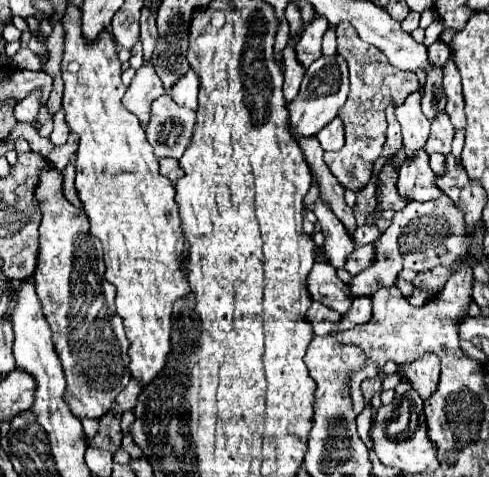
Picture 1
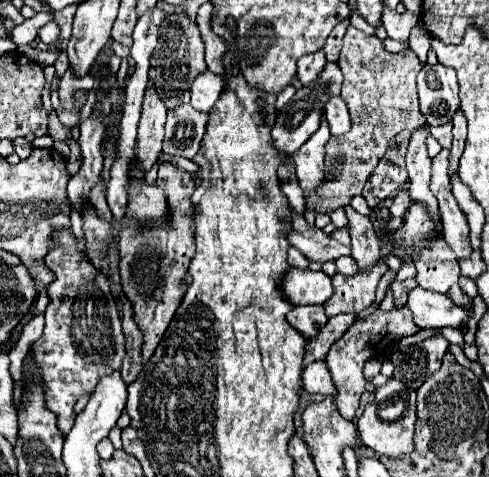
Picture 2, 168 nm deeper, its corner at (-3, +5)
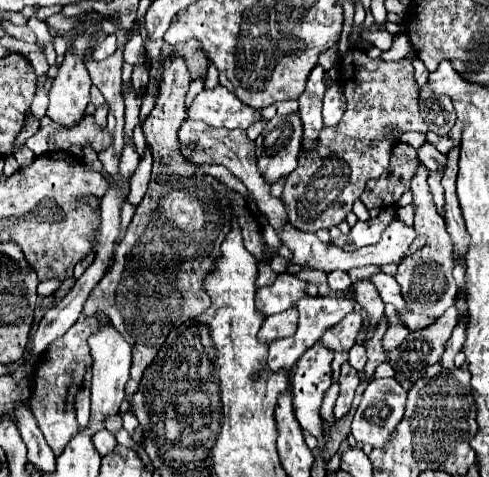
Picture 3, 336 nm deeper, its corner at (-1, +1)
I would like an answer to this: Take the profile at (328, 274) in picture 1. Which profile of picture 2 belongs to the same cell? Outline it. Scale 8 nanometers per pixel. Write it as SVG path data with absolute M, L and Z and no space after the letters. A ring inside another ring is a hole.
M293 268L287 272L283 280L283 296L291 300L291 304L325 304L333 294L331 278L321 270L299 270Z

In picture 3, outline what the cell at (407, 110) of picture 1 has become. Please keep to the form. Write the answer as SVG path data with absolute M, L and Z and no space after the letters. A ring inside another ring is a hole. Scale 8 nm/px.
M419 162L417 172L411 178L411 192L415 206L415 234L425 236L427 244L415 254L403 258L399 264L399 272L395 276L397 282L401 284L405 300L409 300L409 312L399 312L403 324L407 324L409 330L419 330L425 328L429 322L435 322L435 318L439 318L449 306L455 304L457 296L457 286L453 280L453 242L445 230L443 216L439 216L435 208L427 178L429 178L427 166Z

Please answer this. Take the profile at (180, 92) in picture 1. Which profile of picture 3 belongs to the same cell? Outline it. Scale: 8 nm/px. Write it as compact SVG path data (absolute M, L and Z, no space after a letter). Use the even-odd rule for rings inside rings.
M215 86L213 90L203 88L189 106L189 118L201 120L215 128L243 128L259 120L259 110L245 106L237 96L233 96L225 86Z

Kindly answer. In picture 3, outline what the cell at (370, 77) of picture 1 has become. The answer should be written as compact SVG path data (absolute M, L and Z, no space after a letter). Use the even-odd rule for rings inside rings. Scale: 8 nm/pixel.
M351 46L339 60L339 84L343 86L347 98L347 110L343 120L335 128L323 128L317 148L313 152L303 152L299 156L297 168L287 176L285 190L281 200L285 200L285 208L289 214L289 222L295 228L317 232L319 228L331 228L345 220L351 212L353 202L361 196L367 180L379 178L383 170L389 166L391 148L397 142L399 134L405 132L421 132L427 134L427 124L419 114L419 86L415 80L415 70L409 58L401 58L395 62L385 62L383 58L369 58L361 46Z

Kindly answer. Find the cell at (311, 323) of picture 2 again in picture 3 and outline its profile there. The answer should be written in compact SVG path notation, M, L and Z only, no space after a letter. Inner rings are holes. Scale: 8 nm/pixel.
M289 308L289 312L273 314L265 318L265 324L259 330L259 340L261 342L271 342L277 338L287 338L297 332L297 308Z

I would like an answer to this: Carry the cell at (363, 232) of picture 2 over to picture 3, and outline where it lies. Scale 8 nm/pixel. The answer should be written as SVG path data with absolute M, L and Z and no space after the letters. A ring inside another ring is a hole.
M363 278L363 280L357 280L353 282L353 290L355 290L355 300L369 312L371 316L371 328L365 336L365 340L371 338L373 334L373 328L379 324L379 320L383 318L383 310L385 310L385 302L381 300L375 284L369 280L369 278Z

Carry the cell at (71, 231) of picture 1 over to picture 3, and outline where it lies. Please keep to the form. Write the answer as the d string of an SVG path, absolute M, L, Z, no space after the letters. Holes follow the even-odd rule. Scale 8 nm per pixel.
M99 312L99 316L89 316L89 318L81 314L81 318L77 320L77 324L73 324L73 328L69 328L61 338L49 344L49 348L41 358L41 364L33 374L31 408L47 444L57 456L63 452L65 444L69 442L69 436L73 436L73 432L77 432L79 428L75 418L75 396L83 386L87 368L91 368L93 364L87 340L91 334L97 334L97 330L101 330L103 324L107 322L109 322L109 316L103 312Z

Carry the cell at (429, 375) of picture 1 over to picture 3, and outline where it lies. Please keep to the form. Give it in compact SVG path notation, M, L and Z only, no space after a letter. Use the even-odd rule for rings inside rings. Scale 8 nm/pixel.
M451 306L429 328L411 332L389 354L389 364L395 370L395 378L401 382L409 380L411 384L415 384L419 378L423 378L425 368L441 360L455 322L457 322L457 308Z

